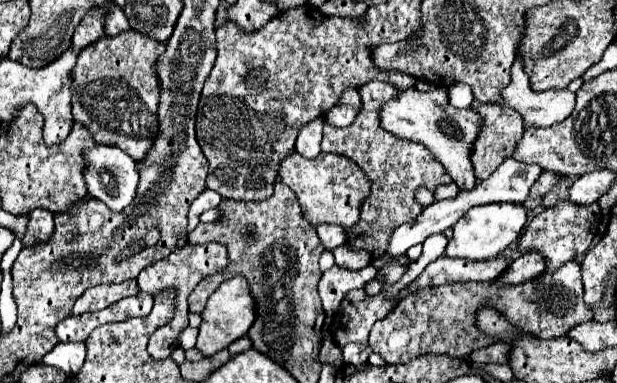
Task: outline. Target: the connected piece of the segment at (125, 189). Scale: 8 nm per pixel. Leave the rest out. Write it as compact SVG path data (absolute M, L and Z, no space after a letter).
M96 144L94 148L86 148L86 152L82 152L82 158L86 160L84 180L90 196L102 200L110 210L122 212L136 194L136 186L138 186L136 162L130 156L126 156L126 152L122 152L120 148L106 144Z

